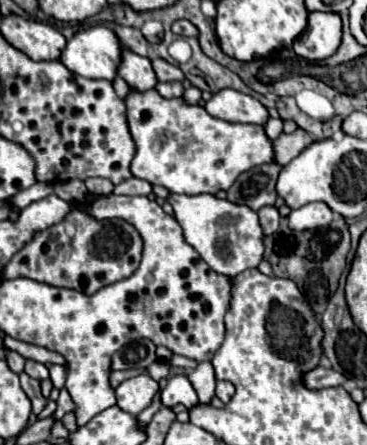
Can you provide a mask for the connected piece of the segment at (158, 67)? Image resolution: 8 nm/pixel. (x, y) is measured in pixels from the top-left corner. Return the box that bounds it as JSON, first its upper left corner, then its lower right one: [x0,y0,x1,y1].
[152,58,184,82]

